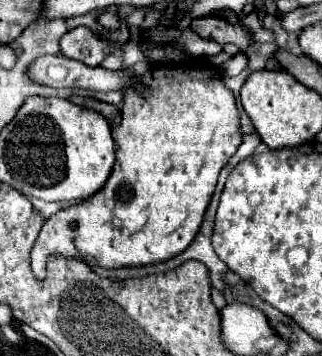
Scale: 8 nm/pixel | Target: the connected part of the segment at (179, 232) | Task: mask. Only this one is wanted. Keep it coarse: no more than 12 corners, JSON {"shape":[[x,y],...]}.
{"shape":[[207,57],[151,63],[125,89],[101,191],[33,249],[101,267],[195,239],[241,145]]}

